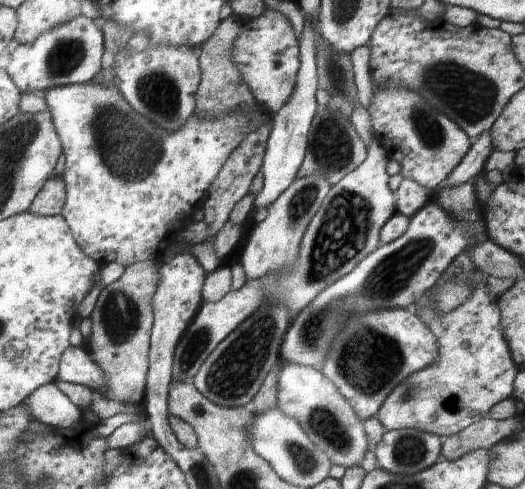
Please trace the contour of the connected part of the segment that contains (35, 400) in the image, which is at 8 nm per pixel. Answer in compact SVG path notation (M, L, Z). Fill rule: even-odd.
M55 382L42 386L26 402L31 416L50 428L72 429L83 413L68 401Z

